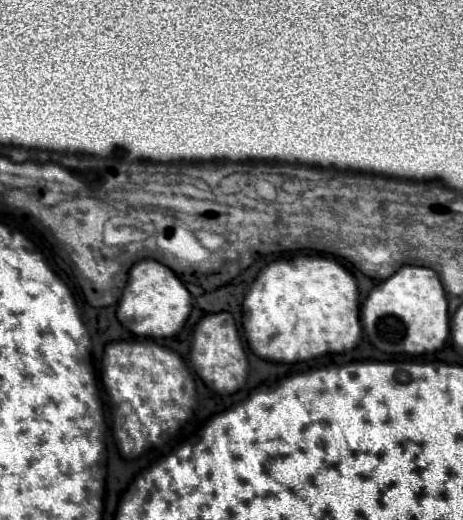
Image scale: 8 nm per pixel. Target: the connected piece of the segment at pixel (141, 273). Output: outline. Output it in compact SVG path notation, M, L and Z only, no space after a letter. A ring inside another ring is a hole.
M140 260L128 274L116 316L124 328L144 338L170 338L180 332L192 310L192 296L176 274L156 260Z

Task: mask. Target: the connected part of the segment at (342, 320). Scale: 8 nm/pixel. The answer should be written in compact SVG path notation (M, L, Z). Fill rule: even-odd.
M294 256L290 260L276 260L276 262L270 262L266 268L260 270L258 278L254 280L250 292L246 294L244 302L242 302L242 328L244 328L244 336L248 340L248 346L250 350L260 356L260 358L266 358L266 360L272 360L272 362L304 362L304 360L312 360L312 358L318 358L322 356L324 352L326 354L338 354L338 352L348 352L352 350L358 340L360 340L360 334L362 334L362 326L360 326L360 302L358 302L358 286L356 286L356 280L354 276L344 268L340 266L336 260L330 260L330 258L324 258L324 256Z

